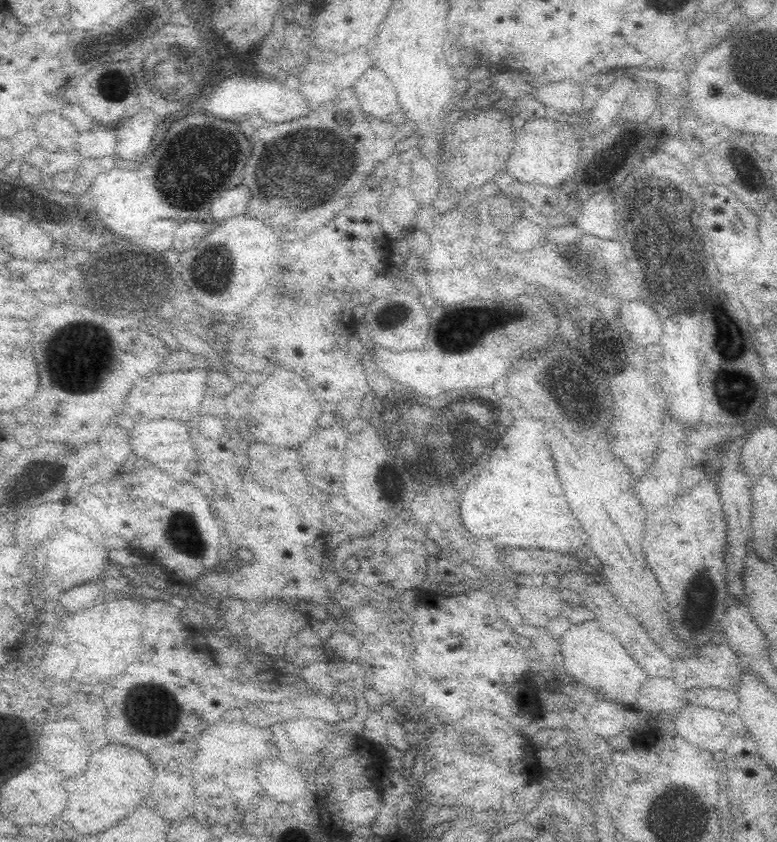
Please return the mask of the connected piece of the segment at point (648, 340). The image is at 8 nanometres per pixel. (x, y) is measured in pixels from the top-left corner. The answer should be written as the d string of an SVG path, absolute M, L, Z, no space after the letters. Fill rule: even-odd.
M622 302L620 322L628 332L634 330L630 334L636 344L646 346L646 344L656 344L660 340L660 334L662 334L660 320L656 312L644 302Z

